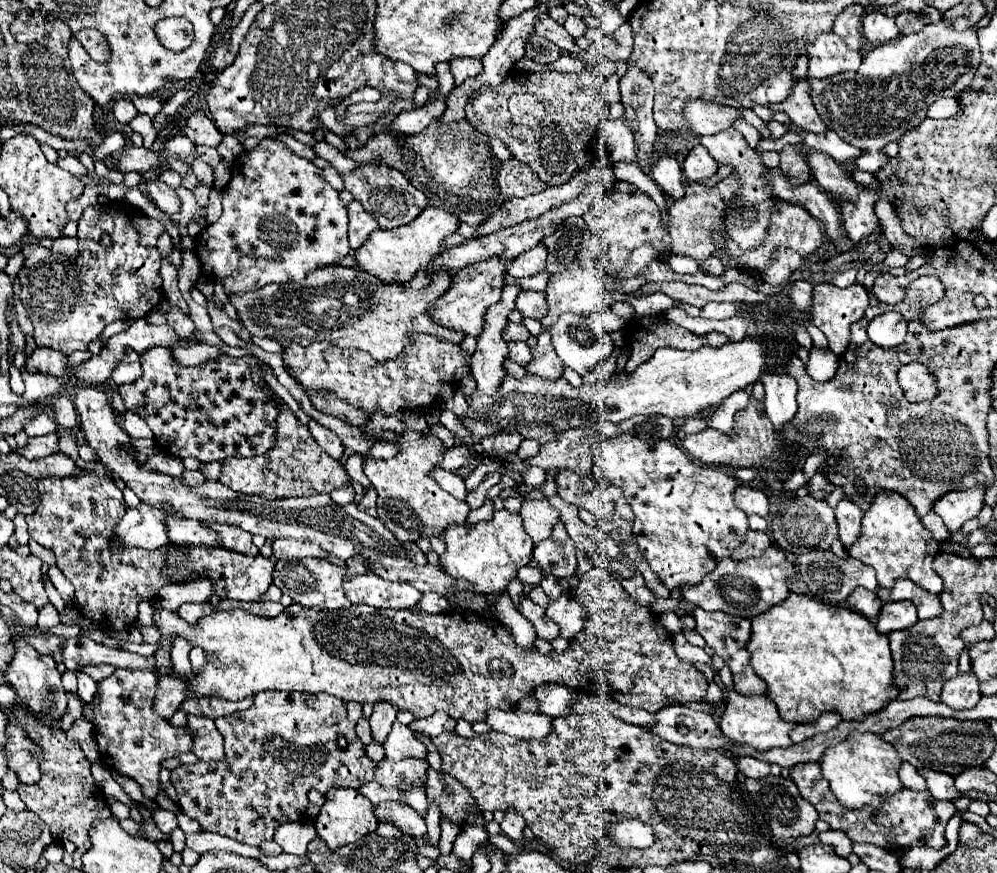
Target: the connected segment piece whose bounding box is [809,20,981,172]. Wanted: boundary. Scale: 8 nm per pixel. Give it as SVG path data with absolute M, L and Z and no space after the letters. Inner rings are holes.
M939 20L937 24L927 24L921 32L899 36L897 40L891 40L889 44L875 46L873 50L863 54L861 68L857 72L839 72L837 76L831 76L829 80L809 80L809 94L813 98L813 104L825 122L825 126L833 132L837 132L839 138L853 144L859 150L865 150L853 164L857 164L861 170L877 172L881 170L881 164L887 164L889 156L881 150L891 140L901 140L909 128L915 128L925 118L927 108L939 100L939 96L957 98L971 82L981 64L981 50L977 42L977 28L969 26L967 30L953 30L951 22Z

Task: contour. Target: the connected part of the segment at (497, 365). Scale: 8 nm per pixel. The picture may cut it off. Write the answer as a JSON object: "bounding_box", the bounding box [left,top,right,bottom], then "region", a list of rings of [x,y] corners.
{"bounding_box":[471,284,521,396],"region":[[[507,284],[503,286],[503,296],[497,304],[493,304],[487,314],[485,314],[485,328],[481,332],[481,336],[477,338],[477,350],[473,352],[471,356],[471,368],[473,368],[473,376],[475,376],[475,382],[477,382],[477,388],[489,396],[493,396],[493,392],[497,392],[497,388],[501,386],[501,380],[505,378],[507,370],[503,366],[503,362],[507,360],[509,356],[509,348],[507,348],[507,342],[503,340],[503,326],[507,324],[507,314],[515,308],[515,298],[519,294],[521,286],[517,284]]]}

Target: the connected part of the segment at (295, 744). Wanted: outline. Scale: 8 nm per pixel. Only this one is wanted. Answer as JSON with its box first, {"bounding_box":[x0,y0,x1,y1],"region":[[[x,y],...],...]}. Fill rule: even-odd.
{"bounding_box":[171,692,375,846],"region":[[[257,692],[251,708],[221,716],[215,720],[217,730],[225,736],[227,762],[197,762],[183,764],[171,770],[171,784],[177,790],[181,812],[197,820],[203,830],[229,836],[237,842],[259,846],[273,840],[275,828],[285,822],[295,822],[305,816],[307,792],[317,788],[325,794],[335,786],[359,788],[373,780],[375,762],[365,756],[365,746],[355,736],[355,726],[347,720],[347,710],[341,700],[325,692]],[[225,764],[235,764],[235,784]]]}

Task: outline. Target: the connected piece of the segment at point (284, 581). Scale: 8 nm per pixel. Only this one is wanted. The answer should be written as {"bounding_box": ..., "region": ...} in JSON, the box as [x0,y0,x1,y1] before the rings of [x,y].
{"bounding_box":[273,558,349,610],"region":[[[303,558],[303,560],[277,560],[273,572],[273,584],[281,588],[283,594],[289,594],[293,602],[313,608],[313,610],[339,610],[349,608],[349,598],[343,590],[345,566],[335,566],[325,558]]]}

